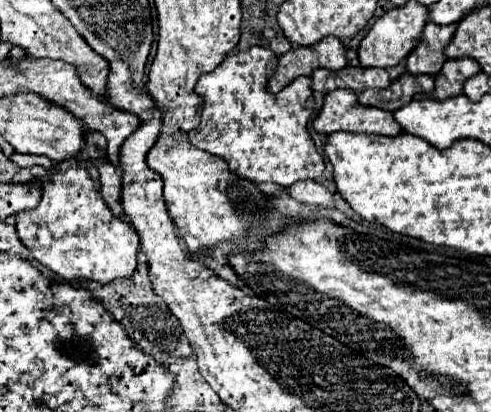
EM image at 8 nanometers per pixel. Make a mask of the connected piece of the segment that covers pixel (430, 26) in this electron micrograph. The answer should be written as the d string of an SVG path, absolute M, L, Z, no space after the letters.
M428 20L418 46L406 58L408 70L412 74L438 74L442 70L442 64L446 62L444 48L452 40L454 30L456 24L438 26L432 20Z

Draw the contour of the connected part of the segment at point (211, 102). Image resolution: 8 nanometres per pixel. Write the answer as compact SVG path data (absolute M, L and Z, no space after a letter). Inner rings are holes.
M248 48L232 52L214 72L200 76L194 92L204 96L202 122L188 136L196 148L226 160L240 178L292 186L298 180L322 176L324 158L318 154L306 128L314 104L310 78L298 78L278 94L270 94L266 84L274 68L274 52L268 48Z

